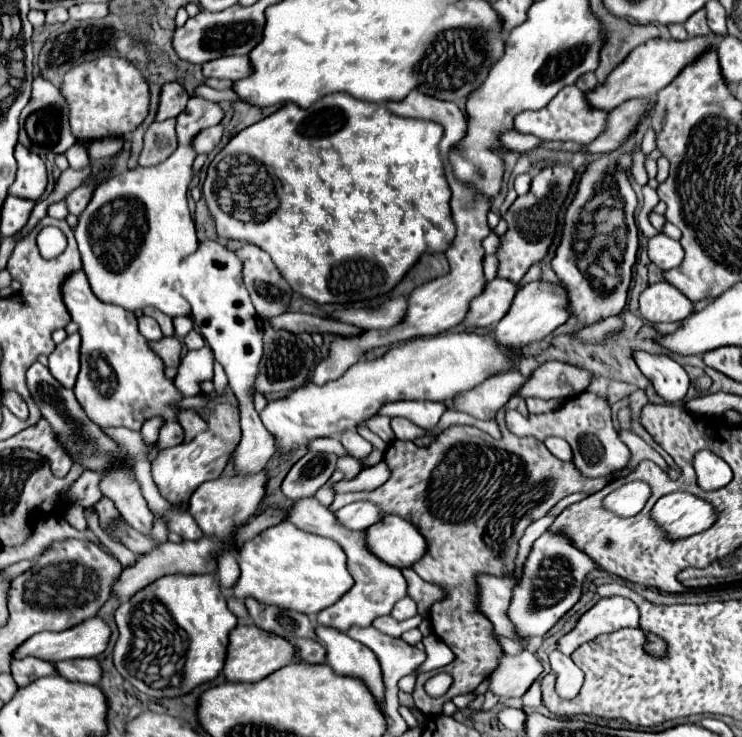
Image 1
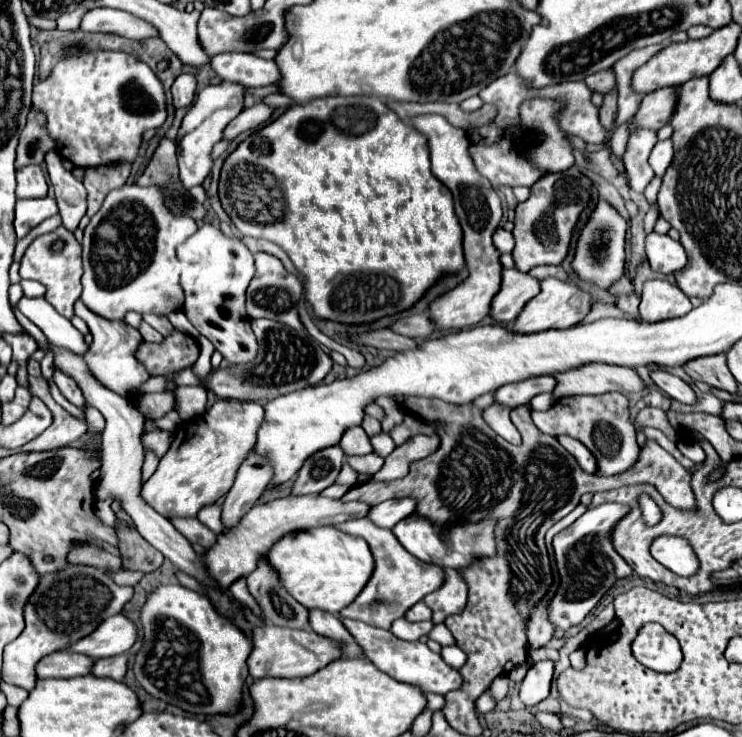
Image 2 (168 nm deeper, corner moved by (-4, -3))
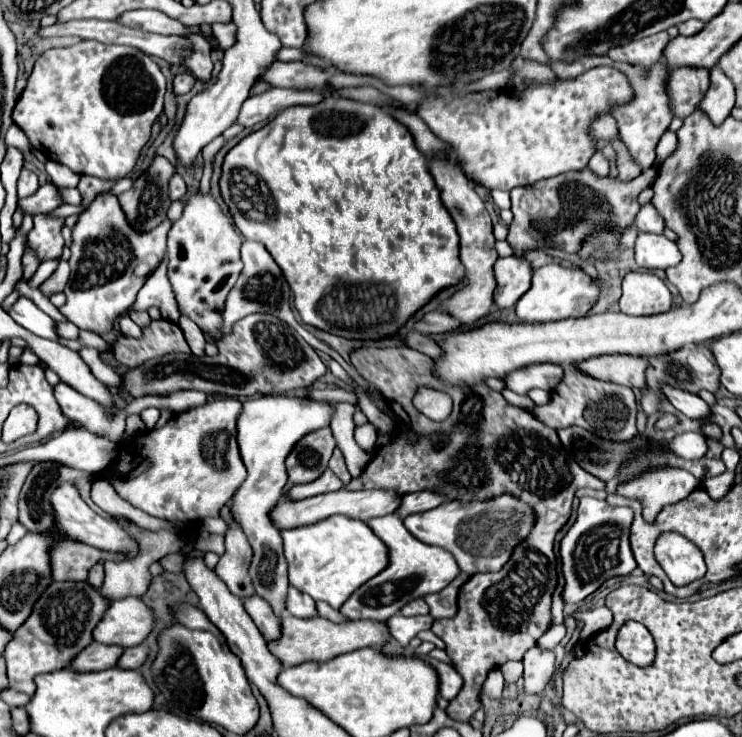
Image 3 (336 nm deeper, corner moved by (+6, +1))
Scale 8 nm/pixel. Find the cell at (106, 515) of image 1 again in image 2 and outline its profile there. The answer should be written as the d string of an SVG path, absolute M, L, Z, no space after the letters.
M123 527L121 531L117 529L119 539L121 539L121 559L123 559L123 569L133 569L133 571L143 571L151 573L163 565L163 553L159 553L155 547L151 547L139 533L133 529Z

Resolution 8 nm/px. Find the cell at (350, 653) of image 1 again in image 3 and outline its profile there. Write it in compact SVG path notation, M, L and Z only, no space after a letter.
M289 587L289 597L287 597L287 611L295 617L301 619L311 619L317 617L317 605L313 599L309 599L309 595L297 591L295 587Z

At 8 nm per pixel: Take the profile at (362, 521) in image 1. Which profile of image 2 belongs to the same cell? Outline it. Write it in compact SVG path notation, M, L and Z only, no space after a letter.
M403 497L403 499L391 499L391 501L383 501L379 505L373 505L369 511L369 519L379 525L379 527L395 527L395 523L403 521L405 517L415 513L415 505L417 501L411 497Z

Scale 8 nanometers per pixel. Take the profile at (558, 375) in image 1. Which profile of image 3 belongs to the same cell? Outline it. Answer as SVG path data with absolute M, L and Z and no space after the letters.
M603 355L591 357L577 365L577 369L593 379L603 379L607 383L619 383L631 389L645 387L645 369L649 361L631 355Z

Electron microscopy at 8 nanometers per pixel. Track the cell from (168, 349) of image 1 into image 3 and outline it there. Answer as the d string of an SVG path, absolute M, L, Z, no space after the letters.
M165 319L151 321L151 325L143 329L141 339L119 335L113 345L115 359L131 369L167 353L189 353L189 345L179 325Z

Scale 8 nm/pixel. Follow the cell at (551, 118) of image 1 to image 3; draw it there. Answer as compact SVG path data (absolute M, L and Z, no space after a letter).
M657 33L649 39L641 39L637 43L625 45L625 47L615 47L613 51L609 51L609 57L615 61L623 61L623 63L639 65L643 69L651 69L661 59L667 43L669 43L669 35Z

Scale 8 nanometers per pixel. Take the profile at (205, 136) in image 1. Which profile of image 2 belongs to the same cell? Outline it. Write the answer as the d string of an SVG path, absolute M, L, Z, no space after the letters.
M259 101L255 103L253 107L247 107L243 109L225 129L225 139L235 139L239 133L243 131L251 131L251 129L257 129L261 127L263 123L267 123L267 119L273 115L275 107Z

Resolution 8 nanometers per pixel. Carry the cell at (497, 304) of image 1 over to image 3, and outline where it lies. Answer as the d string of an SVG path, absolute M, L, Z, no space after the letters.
M515 255L497 259L495 263L495 305L499 309L513 307L523 293L531 287L531 265L525 259L517 259Z

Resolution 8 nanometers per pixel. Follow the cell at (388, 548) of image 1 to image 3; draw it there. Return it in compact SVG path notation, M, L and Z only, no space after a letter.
M509 493L473 503L449 501L435 509L403 519L403 525L413 537L417 537L421 543L449 551L455 557L459 569L467 575L475 575L479 571L499 571L509 561L513 547L523 539L523 535L529 533L531 523L533 511Z

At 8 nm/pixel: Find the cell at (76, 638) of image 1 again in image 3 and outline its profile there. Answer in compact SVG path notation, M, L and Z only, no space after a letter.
M127 597L111 603L103 619L93 629L93 641L103 645L135 647L149 635L151 625L151 609L147 609L139 597Z

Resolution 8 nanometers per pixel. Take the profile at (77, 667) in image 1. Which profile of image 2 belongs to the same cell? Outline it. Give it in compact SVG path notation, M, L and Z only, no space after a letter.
M115 655L115 657L99 659L93 667L93 675L95 677L111 677L111 679L121 681L127 673L127 665L129 665L127 655Z

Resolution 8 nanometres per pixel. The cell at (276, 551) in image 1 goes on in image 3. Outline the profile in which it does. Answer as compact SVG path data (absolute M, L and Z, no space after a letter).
M335 515L313 525L281 531L281 537L291 585L315 601L329 603L333 609L339 609L355 589L387 565L387 547L359 519Z

